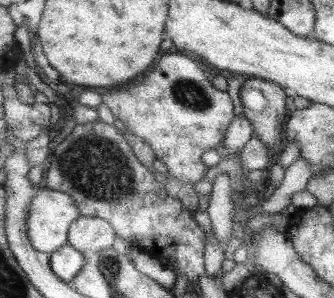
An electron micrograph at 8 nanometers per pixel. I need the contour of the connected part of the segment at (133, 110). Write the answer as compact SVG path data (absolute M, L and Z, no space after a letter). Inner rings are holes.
M174 51L174 54L170 52L170 54L162 56L158 60L158 66L154 66L154 70L148 76L144 76L138 84L134 84L134 86L128 84L126 88L116 90L116 92L108 92L102 98L102 102L112 109L114 118L120 120L134 136L142 138L152 149L155 158L166 167L168 177L160 189L163 195L167 199L180 203L188 212L191 212L191 215L193 215L192 210L198 204L196 204L196 194L190 190L188 184L202 179L206 170L204 164L200 164L200 154L204 150L217 150L221 146L221 140L225 138L225 132L235 117L226 91L216 90L198 66L199 64L192 62L189 57L181 56L177 51Z

